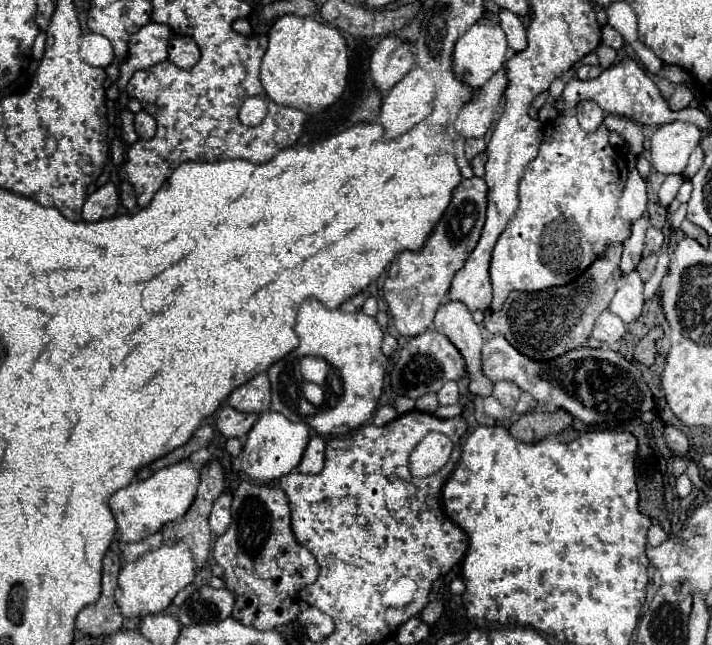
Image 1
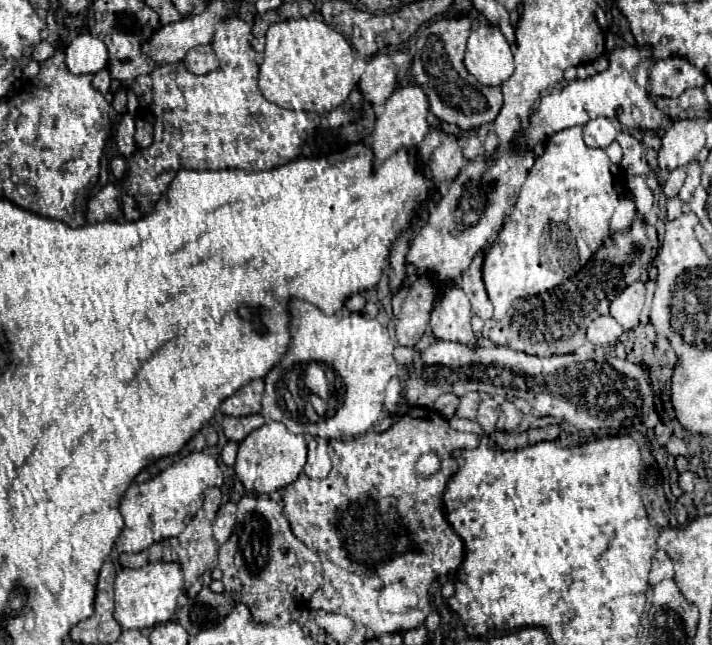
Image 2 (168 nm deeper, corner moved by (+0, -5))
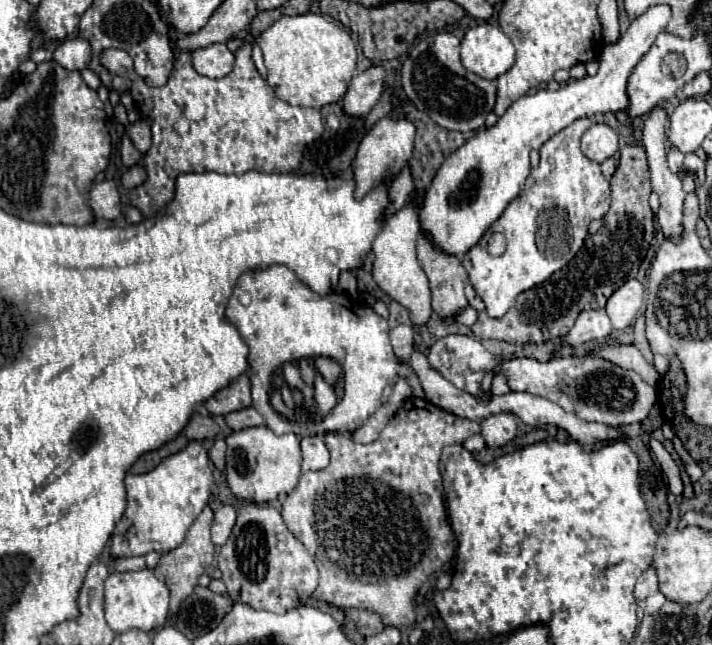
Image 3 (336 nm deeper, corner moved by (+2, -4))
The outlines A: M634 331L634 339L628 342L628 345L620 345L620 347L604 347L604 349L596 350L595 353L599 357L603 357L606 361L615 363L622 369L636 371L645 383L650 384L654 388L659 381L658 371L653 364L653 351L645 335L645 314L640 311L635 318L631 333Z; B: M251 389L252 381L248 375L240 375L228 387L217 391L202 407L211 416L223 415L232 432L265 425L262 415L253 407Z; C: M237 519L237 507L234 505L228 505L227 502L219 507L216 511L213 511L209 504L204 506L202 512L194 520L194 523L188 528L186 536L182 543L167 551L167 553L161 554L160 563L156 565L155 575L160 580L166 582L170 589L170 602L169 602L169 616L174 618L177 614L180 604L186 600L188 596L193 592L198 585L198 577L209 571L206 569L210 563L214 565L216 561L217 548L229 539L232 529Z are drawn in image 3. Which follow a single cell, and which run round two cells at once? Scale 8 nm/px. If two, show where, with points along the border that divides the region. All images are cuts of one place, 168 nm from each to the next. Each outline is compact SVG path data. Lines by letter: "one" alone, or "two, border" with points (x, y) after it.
A: two, border (631, 341), (641, 353), (652, 364)
B: two, border (252, 406), (233, 410), (224, 416)
C: two, border (214, 511), (210, 525), (210, 540), (217, 547)

